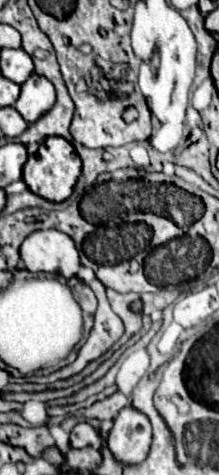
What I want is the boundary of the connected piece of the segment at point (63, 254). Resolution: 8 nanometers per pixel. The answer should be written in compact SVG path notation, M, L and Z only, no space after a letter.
M36 230L20 246L20 258L30 272L52 272L72 278L80 270L80 254L70 236L60 230Z

